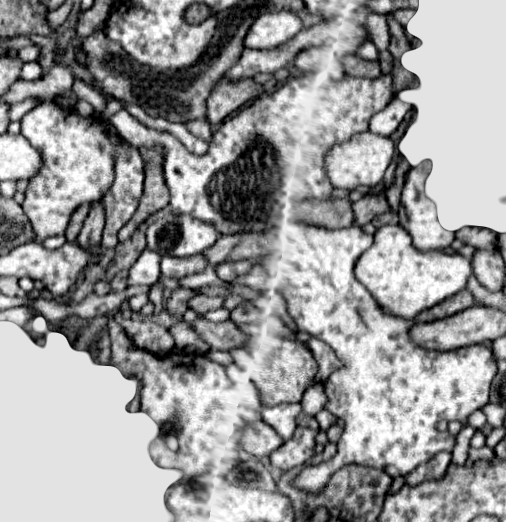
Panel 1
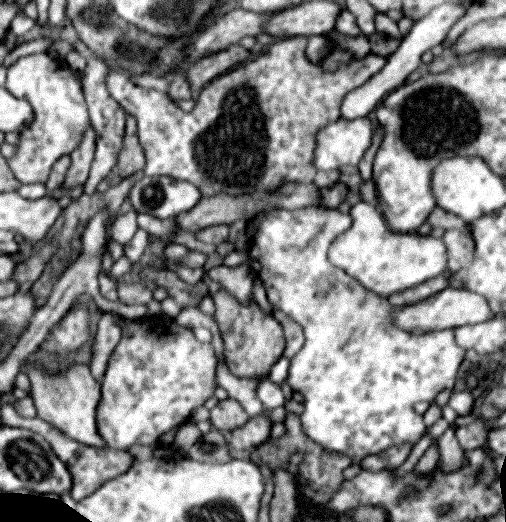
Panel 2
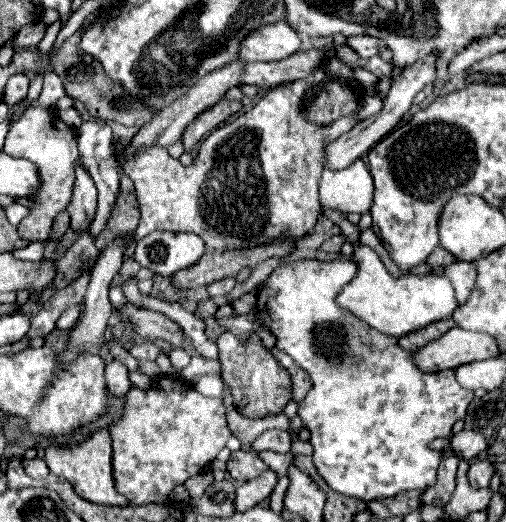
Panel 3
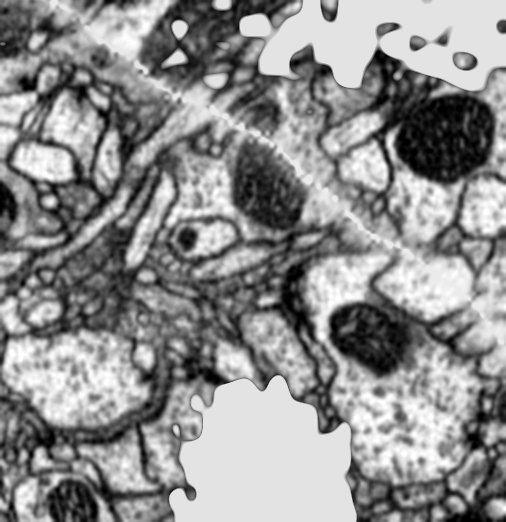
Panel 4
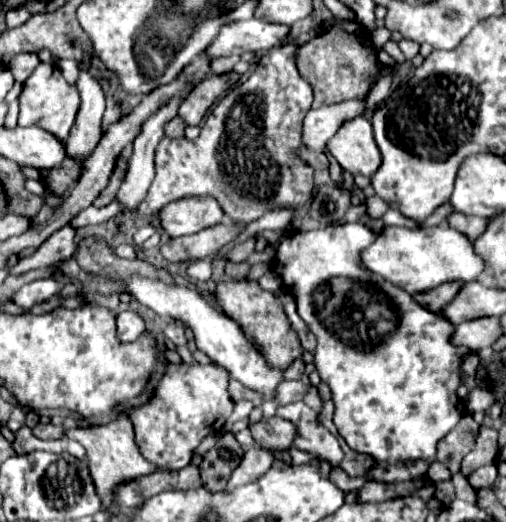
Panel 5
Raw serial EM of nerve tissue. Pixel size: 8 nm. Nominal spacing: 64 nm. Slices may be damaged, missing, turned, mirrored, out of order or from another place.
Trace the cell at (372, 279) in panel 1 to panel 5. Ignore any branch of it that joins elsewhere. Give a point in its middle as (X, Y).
(418, 260)

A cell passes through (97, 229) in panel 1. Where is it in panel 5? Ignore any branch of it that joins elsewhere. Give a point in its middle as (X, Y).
(87, 130)

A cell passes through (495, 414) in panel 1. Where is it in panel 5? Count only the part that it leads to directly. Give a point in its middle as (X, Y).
(479, 401)

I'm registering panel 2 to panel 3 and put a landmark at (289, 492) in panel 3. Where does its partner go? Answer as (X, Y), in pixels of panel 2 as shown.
(276, 444)

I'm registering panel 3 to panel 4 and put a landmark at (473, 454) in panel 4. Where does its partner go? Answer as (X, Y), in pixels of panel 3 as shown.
(446, 466)

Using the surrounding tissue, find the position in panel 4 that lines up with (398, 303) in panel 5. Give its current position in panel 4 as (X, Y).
(416, 333)

